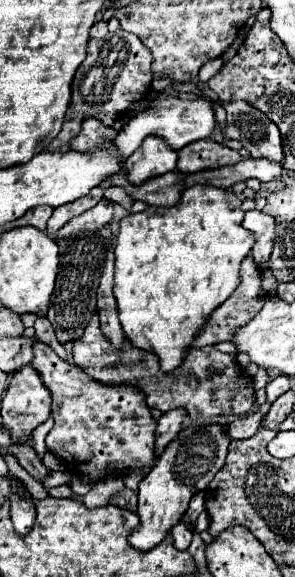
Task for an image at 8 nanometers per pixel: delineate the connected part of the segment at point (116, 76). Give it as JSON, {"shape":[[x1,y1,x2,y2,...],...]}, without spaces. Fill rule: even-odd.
{"shape":[[117,30,101,40,91,38,87,44,87,58,77,68,73,78,73,96,69,110,65,114,65,122,57,138,45,148,47,152,69,152,71,140,81,132,81,124,87,116,97,118,103,126,113,126,121,112,129,110,129,106,141,100,151,88,151,52,147,52,145,44,133,36,131,32]]}

